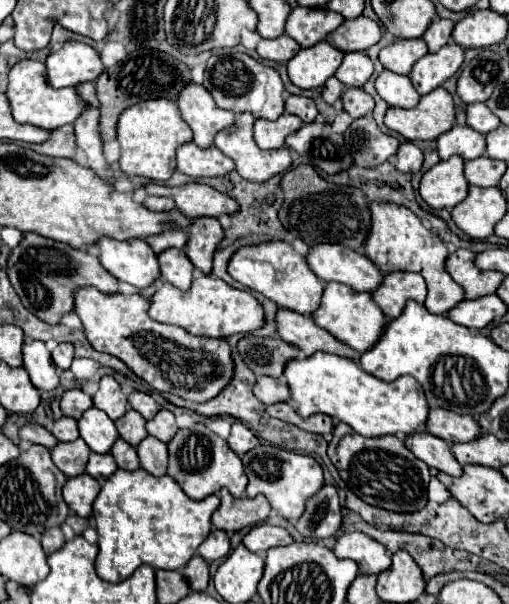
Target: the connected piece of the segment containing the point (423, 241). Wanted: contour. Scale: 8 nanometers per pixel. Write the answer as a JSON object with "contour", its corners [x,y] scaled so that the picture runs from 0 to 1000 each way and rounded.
{"contour":[[[729,334],[729,358],[733,358],[733,371],[717,397],[717,421],[752,454],[776,447],[827,454],[843,477],[839,513],[851,520],[874,520],[886,510],[894,510],[906,497],[914,497],[910,477],[874,447],[874,430],[882,424],[878,407],[859,391],[851,391],[847,381],[839,381],[804,344],[780,338]]]}

